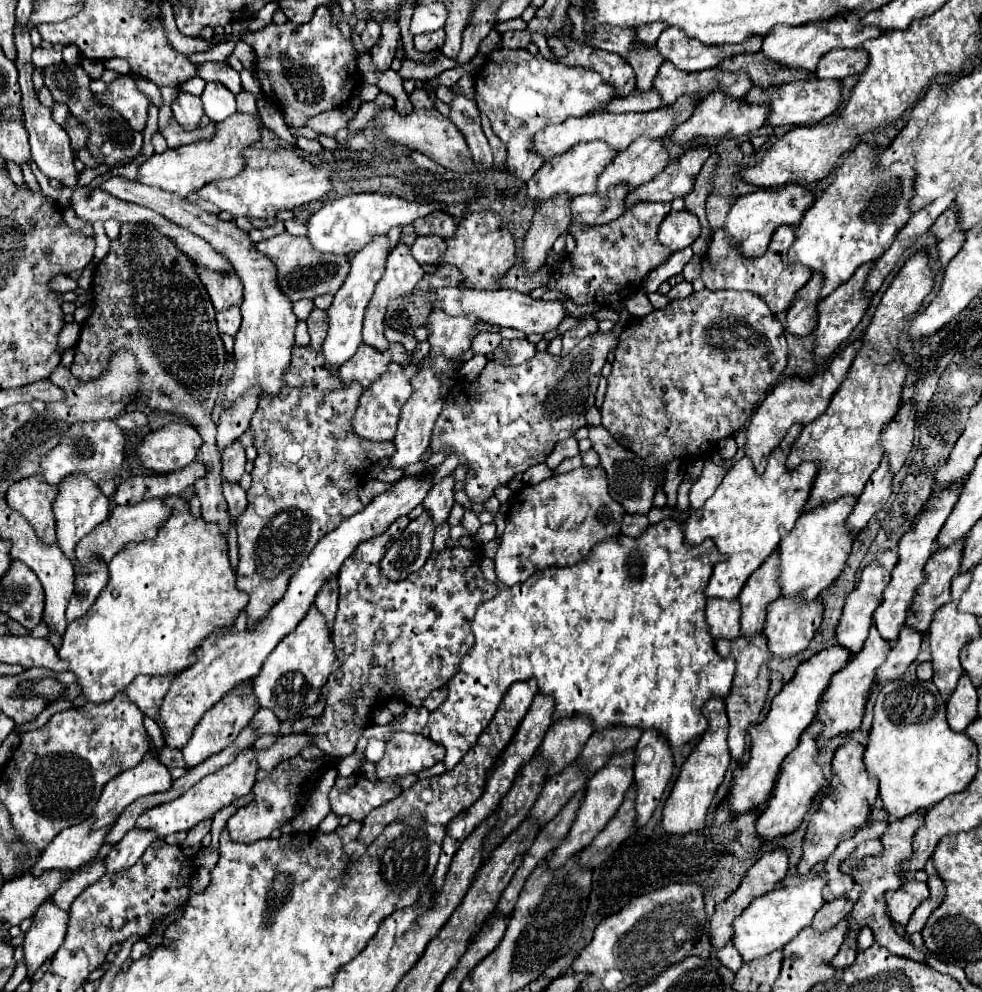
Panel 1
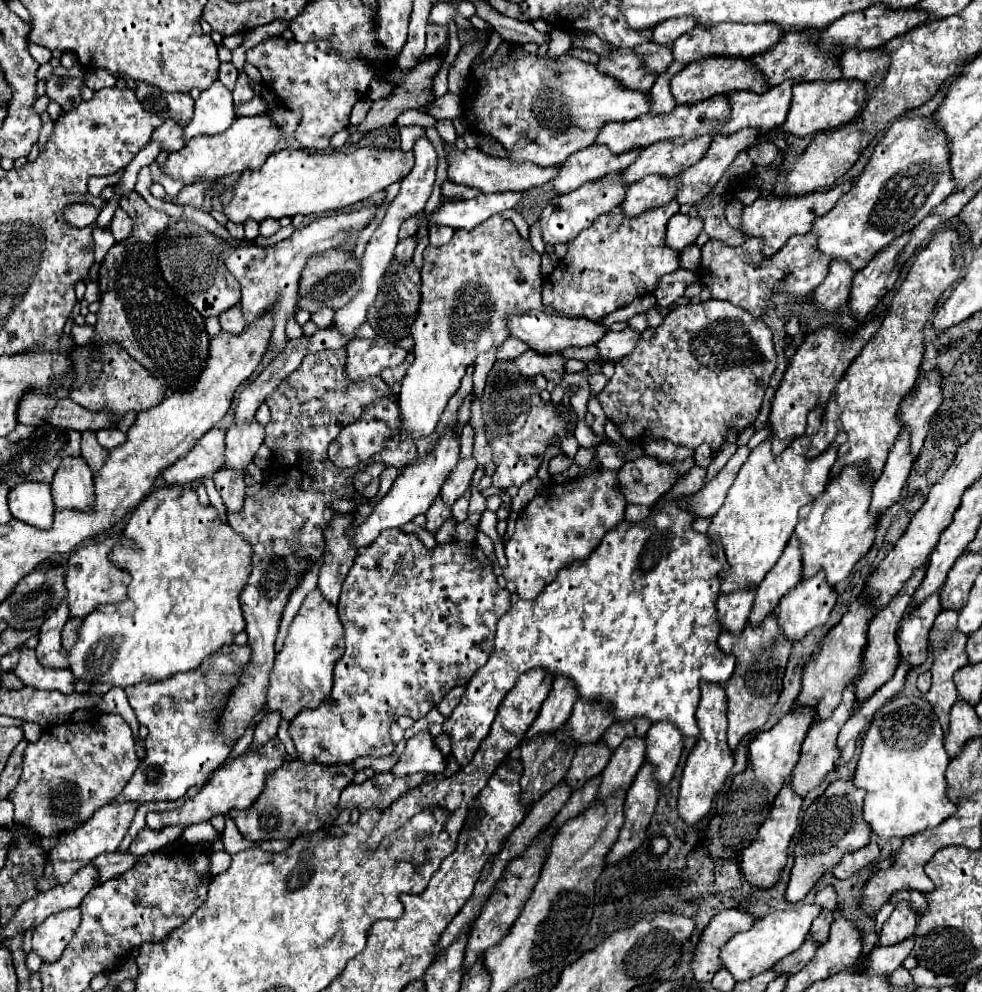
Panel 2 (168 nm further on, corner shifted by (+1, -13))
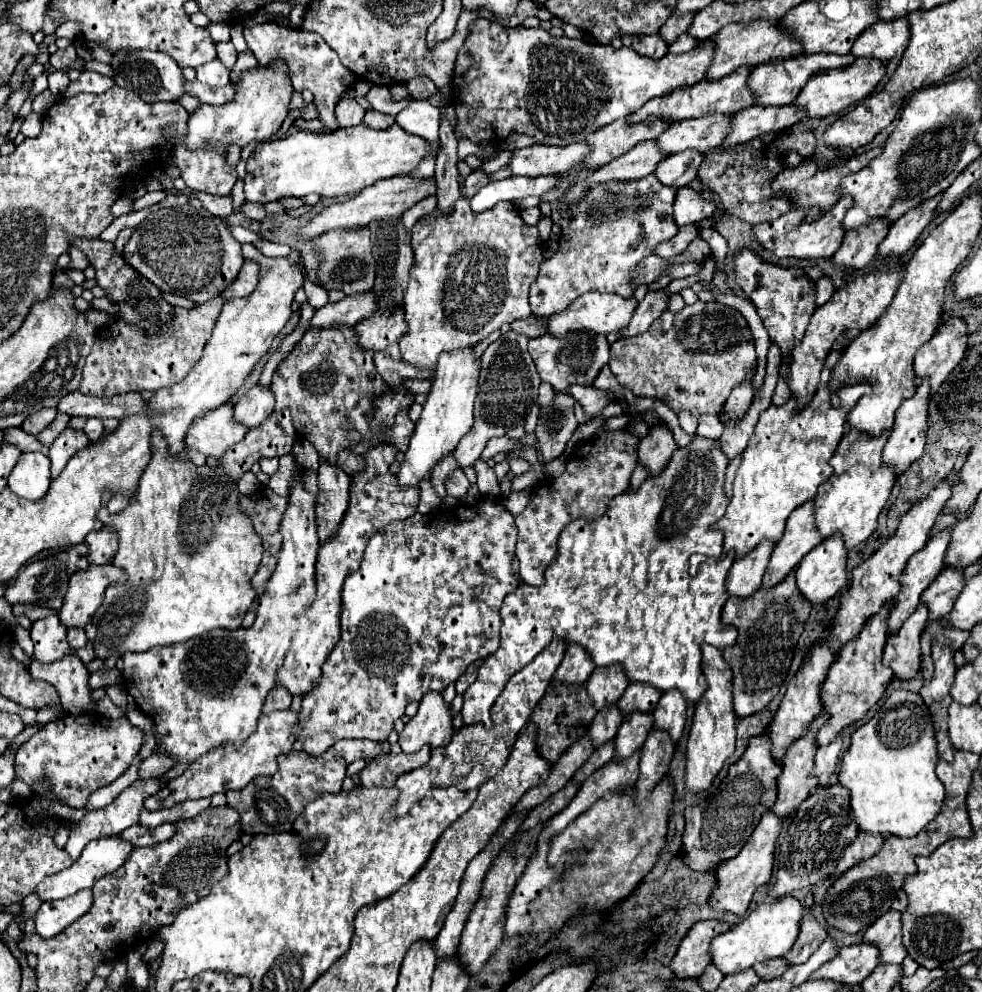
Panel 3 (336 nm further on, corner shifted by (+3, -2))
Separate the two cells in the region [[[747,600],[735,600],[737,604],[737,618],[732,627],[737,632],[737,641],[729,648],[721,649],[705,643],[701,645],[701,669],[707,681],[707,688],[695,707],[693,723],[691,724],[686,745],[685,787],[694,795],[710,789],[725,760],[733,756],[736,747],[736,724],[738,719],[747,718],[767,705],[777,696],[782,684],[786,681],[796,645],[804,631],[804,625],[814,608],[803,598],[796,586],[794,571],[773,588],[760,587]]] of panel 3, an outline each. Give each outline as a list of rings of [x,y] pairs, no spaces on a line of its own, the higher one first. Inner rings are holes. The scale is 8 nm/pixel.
[[[794,571],[773,588],[760,587],[747,600],[735,600],[737,618],[732,627],[737,632],[733,646],[724,648],[723,659],[732,670],[732,701],[737,719],[747,718],[767,705],[777,696],[786,681],[796,645],[804,631],[804,625],[814,608],[803,598],[796,586]]]
[[[705,643],[701,645],[701,669],[707,688],[695,707],[686,745],[685,787],[694,795],[710,789],[725,760],[733,756],[736,747],[736,724],[732,701],[732,670],[723,659],[721,649]]]

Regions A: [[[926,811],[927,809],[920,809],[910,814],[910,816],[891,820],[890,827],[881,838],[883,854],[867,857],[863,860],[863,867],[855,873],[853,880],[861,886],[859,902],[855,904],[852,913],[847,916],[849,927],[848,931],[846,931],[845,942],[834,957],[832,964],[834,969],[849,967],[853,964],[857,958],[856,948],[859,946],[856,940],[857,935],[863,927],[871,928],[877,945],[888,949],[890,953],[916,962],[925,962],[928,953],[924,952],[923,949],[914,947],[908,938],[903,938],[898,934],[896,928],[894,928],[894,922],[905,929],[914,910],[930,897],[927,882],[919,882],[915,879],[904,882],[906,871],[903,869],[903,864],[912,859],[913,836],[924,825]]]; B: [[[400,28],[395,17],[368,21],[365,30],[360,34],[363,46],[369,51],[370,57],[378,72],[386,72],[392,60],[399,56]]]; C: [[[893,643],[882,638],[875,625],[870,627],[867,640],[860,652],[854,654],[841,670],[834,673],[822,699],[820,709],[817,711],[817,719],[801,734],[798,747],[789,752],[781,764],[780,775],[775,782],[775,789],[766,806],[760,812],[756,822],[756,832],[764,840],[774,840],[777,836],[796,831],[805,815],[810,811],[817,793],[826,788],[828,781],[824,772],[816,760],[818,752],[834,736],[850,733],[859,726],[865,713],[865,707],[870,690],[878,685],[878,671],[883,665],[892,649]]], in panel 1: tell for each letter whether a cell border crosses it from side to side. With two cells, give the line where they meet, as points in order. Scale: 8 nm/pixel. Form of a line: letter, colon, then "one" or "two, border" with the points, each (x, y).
A: two, border (904, 883), (883, 896), (885, 908), (893, 922)
B: two, border (381, 22), (379, 38), (368, 50)
C: two, border (816, 719), (823, 725), (822, 731), (818, 735), (818, 747), (820, 749)

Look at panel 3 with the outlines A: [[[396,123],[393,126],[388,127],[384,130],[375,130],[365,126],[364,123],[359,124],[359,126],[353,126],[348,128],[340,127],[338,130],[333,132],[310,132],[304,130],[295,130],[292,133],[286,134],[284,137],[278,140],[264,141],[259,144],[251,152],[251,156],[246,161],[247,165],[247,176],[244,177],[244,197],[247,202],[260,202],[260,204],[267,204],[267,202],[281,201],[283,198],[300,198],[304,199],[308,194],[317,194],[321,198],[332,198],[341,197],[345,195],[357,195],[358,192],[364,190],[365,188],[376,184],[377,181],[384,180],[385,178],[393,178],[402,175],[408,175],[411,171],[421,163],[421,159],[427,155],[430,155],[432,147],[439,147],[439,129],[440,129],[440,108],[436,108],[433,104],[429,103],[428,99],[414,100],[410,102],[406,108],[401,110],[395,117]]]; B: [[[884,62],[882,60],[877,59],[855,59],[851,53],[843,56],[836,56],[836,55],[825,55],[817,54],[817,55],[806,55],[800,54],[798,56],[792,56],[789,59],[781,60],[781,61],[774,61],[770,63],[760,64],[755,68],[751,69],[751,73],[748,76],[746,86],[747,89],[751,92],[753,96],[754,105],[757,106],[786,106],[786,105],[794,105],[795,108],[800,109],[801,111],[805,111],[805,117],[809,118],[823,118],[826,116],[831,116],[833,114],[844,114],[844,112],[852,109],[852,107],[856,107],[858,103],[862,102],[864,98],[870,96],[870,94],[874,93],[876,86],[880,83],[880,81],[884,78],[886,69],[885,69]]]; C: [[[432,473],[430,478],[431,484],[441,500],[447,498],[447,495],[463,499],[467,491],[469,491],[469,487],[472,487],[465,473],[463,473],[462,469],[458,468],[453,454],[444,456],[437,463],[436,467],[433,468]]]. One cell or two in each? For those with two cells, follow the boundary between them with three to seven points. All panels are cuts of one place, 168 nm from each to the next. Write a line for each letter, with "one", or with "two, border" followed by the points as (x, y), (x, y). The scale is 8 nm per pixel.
A: two, border (396, 124), (408, 133), (418, 135), (431, 147)
B: two, border (855, 60), (843, 67), (834, 67), (815, 73), (799, 90), (792, 101), (793, 104)
C: two, border (457, 466), (444, 481), (445, 491), (448, 494)

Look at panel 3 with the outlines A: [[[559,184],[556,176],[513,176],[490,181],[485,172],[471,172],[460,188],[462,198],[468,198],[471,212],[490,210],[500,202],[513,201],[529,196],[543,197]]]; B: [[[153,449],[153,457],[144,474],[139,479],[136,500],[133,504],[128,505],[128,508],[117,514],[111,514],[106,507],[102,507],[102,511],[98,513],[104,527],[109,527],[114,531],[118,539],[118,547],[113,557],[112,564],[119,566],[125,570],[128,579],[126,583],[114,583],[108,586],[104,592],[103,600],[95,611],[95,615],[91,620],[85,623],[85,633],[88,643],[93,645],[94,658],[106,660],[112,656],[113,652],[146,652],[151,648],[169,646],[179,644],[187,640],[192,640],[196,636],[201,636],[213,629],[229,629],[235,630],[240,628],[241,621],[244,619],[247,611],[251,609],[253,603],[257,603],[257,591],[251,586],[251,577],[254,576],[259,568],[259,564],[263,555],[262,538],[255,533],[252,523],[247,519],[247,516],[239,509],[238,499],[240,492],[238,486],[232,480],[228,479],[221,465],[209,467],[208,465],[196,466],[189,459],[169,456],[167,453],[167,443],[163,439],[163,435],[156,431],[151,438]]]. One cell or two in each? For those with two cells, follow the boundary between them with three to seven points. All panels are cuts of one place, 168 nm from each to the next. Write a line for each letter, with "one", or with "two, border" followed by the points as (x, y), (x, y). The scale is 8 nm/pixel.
A: two, border (490, 181), (479, 189), (468, 199)
B: one

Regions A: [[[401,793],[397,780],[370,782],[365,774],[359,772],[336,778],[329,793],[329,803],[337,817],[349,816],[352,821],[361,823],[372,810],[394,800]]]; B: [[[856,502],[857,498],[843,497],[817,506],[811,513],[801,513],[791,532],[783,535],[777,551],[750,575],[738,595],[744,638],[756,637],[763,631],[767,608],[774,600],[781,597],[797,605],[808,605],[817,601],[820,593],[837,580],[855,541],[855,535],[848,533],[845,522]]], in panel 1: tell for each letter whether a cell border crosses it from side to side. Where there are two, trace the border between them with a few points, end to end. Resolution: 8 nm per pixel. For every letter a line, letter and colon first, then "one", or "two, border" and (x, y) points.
A: one
B: two, border (777, 551), (776, 584), (779, 588), (780, 596)

